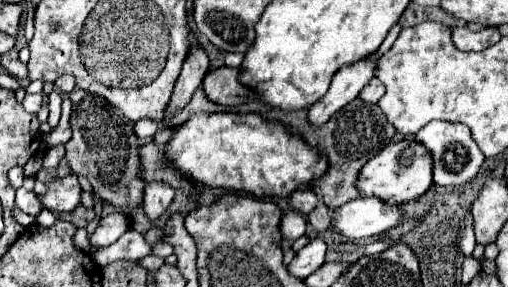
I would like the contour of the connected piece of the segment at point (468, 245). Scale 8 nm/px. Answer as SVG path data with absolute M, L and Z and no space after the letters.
M471 211L465 215L465 229L463 229L459 247L461 247L461 253L464 256L470 256L475 248L475 233L473 233L473 217L471 217Z

